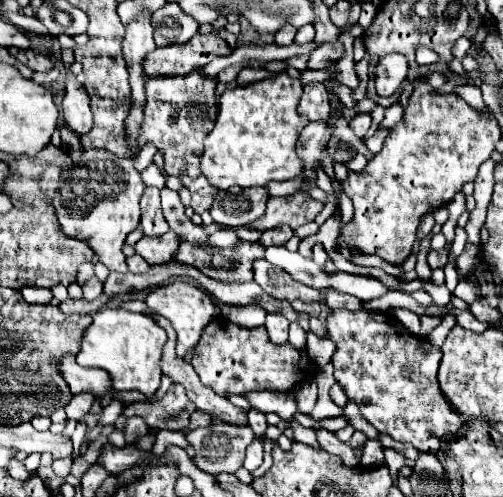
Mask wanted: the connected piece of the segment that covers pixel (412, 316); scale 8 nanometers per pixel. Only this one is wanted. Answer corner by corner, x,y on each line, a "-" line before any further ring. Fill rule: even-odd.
390,309
390,315
394,315
408,331
412,331
414,335
420,335
420,317
416,313
406,309

